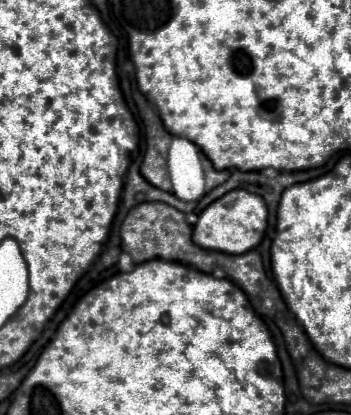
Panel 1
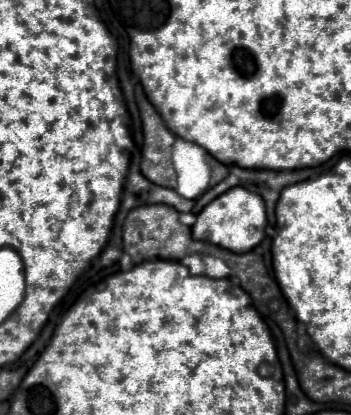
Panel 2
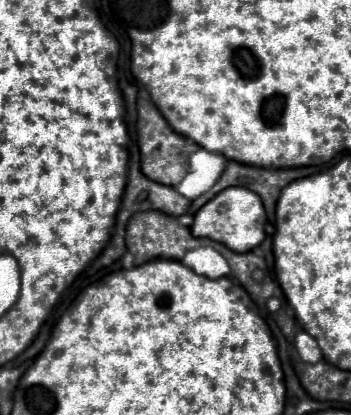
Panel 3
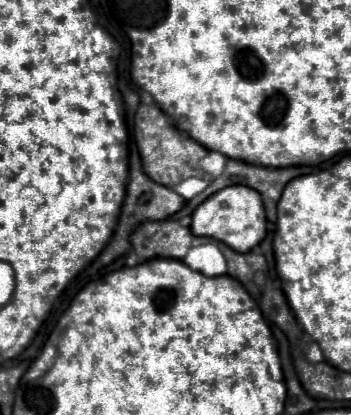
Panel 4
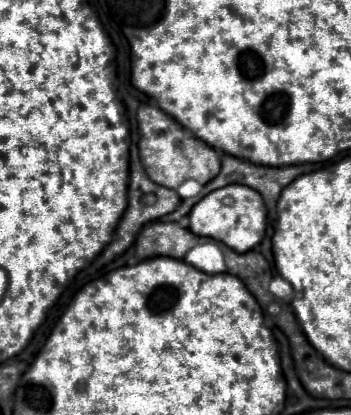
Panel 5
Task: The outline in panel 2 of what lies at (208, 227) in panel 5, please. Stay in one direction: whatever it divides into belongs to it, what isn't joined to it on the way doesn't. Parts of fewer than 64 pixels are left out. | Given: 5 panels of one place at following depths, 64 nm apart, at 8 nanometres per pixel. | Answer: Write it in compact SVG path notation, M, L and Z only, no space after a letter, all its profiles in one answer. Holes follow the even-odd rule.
M242 186L230 188L224 194L220 194L218 198L214 198L196 218L196 224L192 226L192 236L196 240L206 240L212 242L220 248L226 248L230 252L250 252L254 246L258 246L264 238L264 224L266 224L266 208L264 208L264 200L254 194L248 192Z

